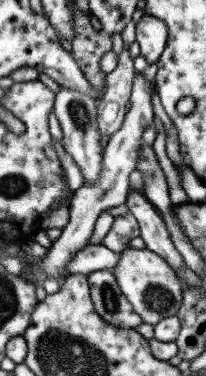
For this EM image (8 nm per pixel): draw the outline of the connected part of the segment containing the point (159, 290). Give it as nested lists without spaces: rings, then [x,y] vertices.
[[[124,248],[118,262],[111,269],[122,295],[132,305],[132,311],[141,317],[142,323],[156,325],[157,321],[175,315],[181,306],[181,287],[176,274],[156,253],[148,249]]]

